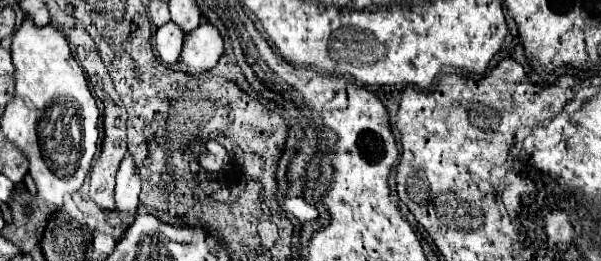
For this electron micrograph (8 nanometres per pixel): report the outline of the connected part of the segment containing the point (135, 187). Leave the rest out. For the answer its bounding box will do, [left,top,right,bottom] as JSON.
[115,153,141,213]

